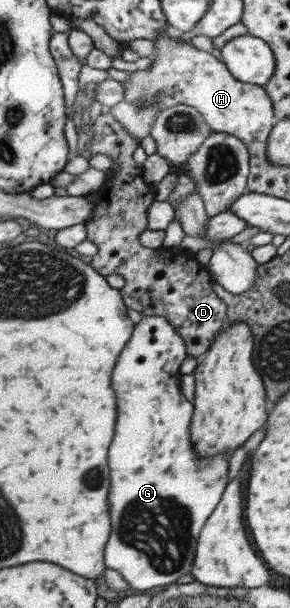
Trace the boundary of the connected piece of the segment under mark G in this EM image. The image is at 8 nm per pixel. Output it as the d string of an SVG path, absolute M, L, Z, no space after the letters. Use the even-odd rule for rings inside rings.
M141 315L139 322L133 325L125 346L119 351L111 372L117 420L107 452L110 533L103 549L103 560L105 567L119 573L134 592L167 586L189 573L199 531L215 509L227 484L230 454L197 457L189 441L193 405L185 400L178 385L182 377L178 372L179 365L186 355L183 339L166 318L161 315Z

